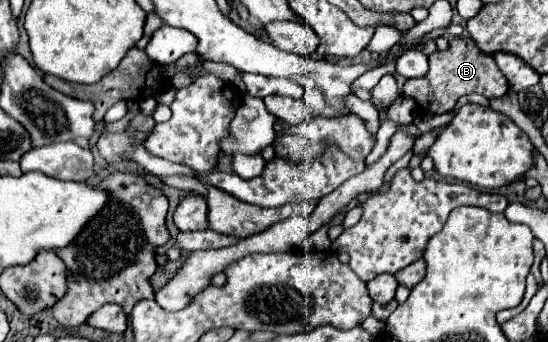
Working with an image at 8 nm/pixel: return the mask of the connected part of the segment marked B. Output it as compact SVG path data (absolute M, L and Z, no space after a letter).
M452 38L448 50L444 50L444 52L436 50L434 54L428 56L428 62L430 62L430 68L428 68L426 76L406 80L404 96L414 98L418 108L422 108L422 102L424 102L426 112L430 112L430 114L450 112L456 106L458 98L464 94L470 94L470 92L480 92L488 100L500 98L508 92L508 82L506 82L504 74L500 72L500 68L496 66L494 58L480 52L478 46L472 42L472 38Z

